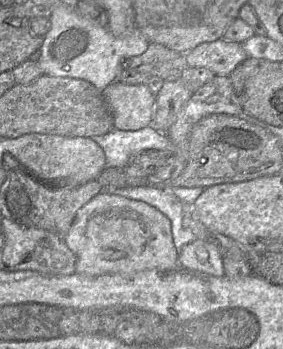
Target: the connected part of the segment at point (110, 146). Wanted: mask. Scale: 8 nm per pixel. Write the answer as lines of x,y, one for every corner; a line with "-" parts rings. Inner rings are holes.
148,126
136,131
114,128
105,135
91,137
104,151
106,168
126,167
131,159
145,150
171,150
164,133

